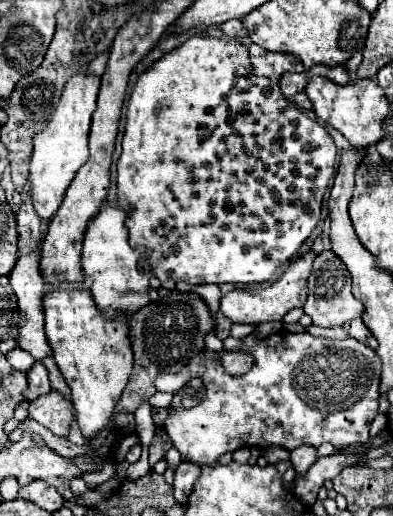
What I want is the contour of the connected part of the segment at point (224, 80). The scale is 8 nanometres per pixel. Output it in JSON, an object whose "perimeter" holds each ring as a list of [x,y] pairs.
{"perimeter":[[[192,35],[180,47],[164,53],[154,61],[144,73],[138,75],[138,81],[130,93],[128,111],[126,111],[126,131],[122,139],[122,155],[118,159],[118,205],[127,213],[125,225],[128,229],[129,243],[138,247],[144,245],[148,253],[148,263],[152,273],[164,281],[188,281],[192,285],[200,283],[234,283],[250,285],[270,281],[278,267],[286,265],[300,249],[300,245],[310,237],[316,223],[320,221],[320,209],[324,193],[336,171],[337,148],[326,129],[310,119],[294,101],[286,99],[278,83],[256,77],[250,69],[248,47],[236,43],[228,37],[210,37],[210,35]]]}

